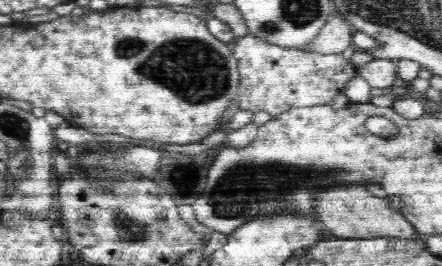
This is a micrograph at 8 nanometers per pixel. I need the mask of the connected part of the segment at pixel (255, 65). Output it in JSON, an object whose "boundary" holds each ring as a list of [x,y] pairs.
{"boundary":[[[248,34],[230,44],[238,63],[240,82],[238,87],[239,108],[251,114],[264,111],[272,119],[285,111],[303,107],[332,106],[347,81],[357,75],[358,67],[343,54],[323,55],[319,52],[286,49],[261,42]]]}

